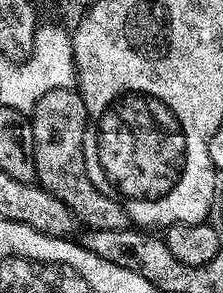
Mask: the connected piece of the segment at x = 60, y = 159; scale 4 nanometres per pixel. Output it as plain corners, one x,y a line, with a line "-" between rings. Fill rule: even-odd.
63,87
44,93
30,112
32,132
34,133
35,169
39,186
63,199
96,199
96,203
72,203
72,214
92,230
122,229
130,225
128,214
113,199
106,198
94,186
85,165
84,135
88,123
84,99
75,88

